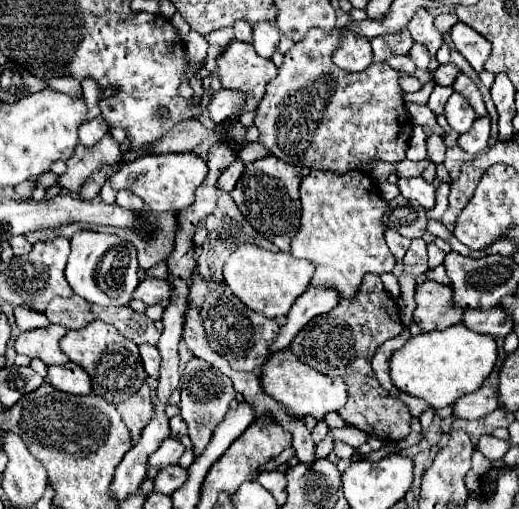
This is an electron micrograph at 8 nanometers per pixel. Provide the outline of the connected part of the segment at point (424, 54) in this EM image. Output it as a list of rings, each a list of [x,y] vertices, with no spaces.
[[[415,43],[409,51],[409,57],[413,59],[413,63],[419,67],[419,69],[427,69],[429,67],[429,51],[425,45],[421,43]]]

